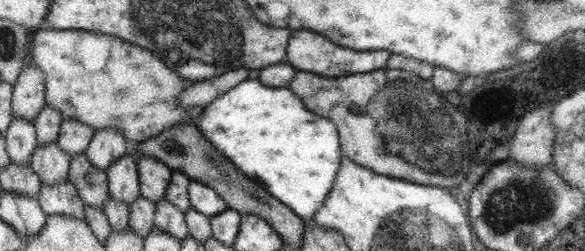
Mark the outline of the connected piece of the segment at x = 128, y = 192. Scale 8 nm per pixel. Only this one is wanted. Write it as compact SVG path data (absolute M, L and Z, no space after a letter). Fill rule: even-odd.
M127 154L107 170L112 199L132 204L142 196L137 161L134 154Z

